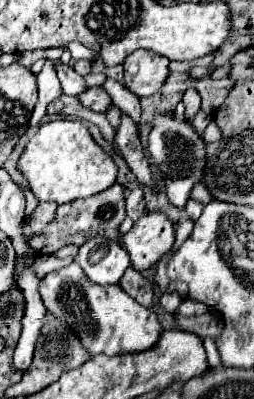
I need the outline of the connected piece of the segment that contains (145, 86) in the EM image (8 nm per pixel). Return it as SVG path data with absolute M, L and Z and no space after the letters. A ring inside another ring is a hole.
M137 50L125 60L125 86L139 98L155 94L169 76L169 60L149 50Z

